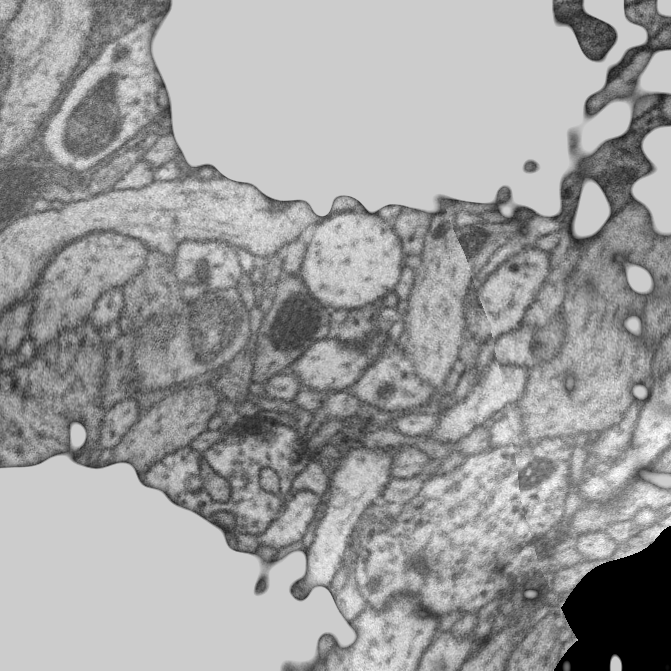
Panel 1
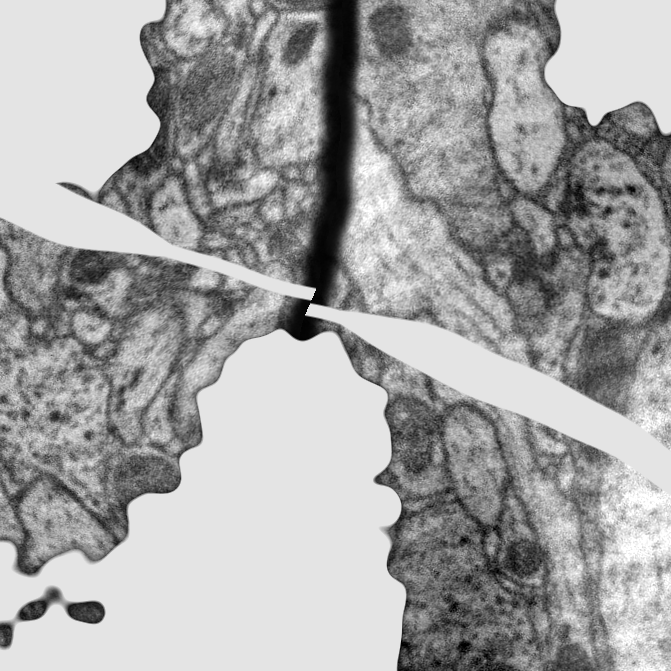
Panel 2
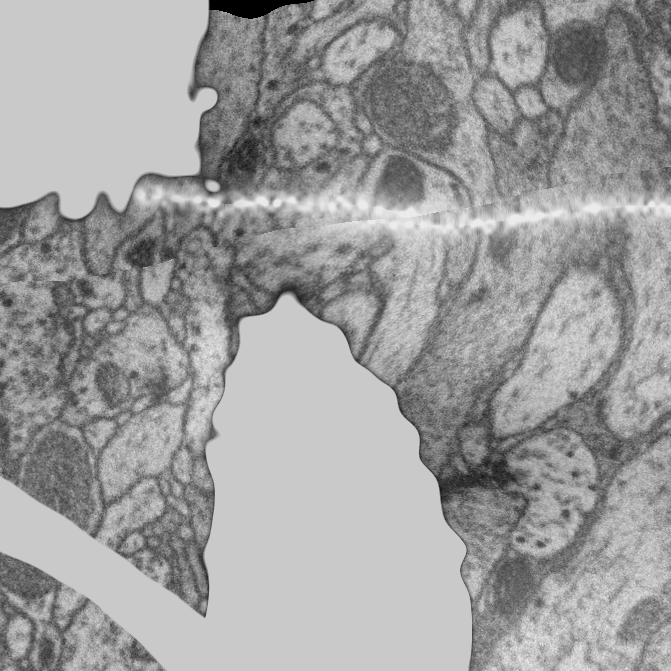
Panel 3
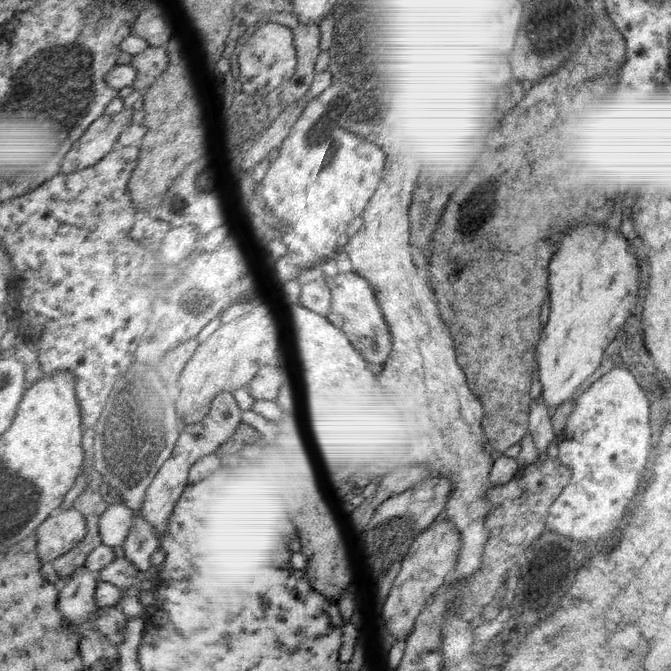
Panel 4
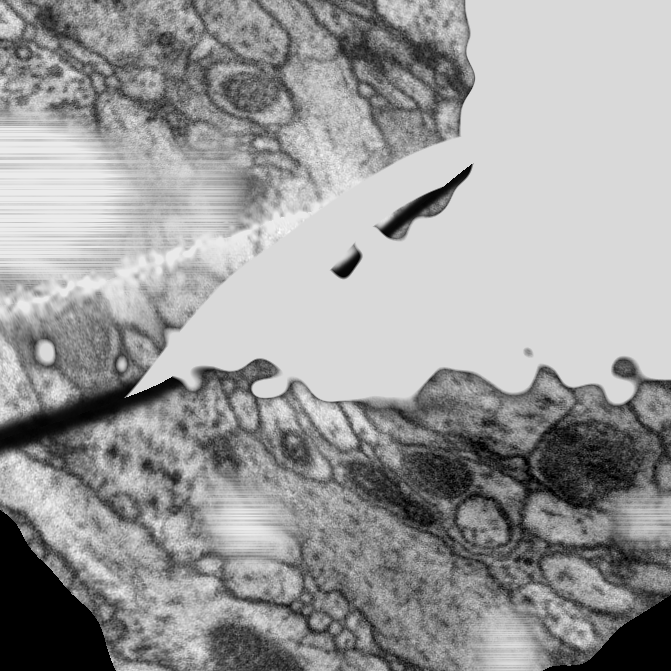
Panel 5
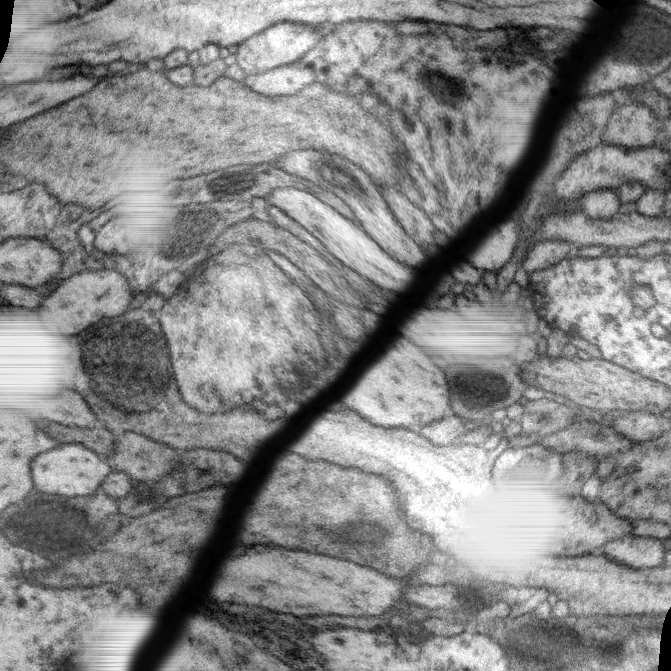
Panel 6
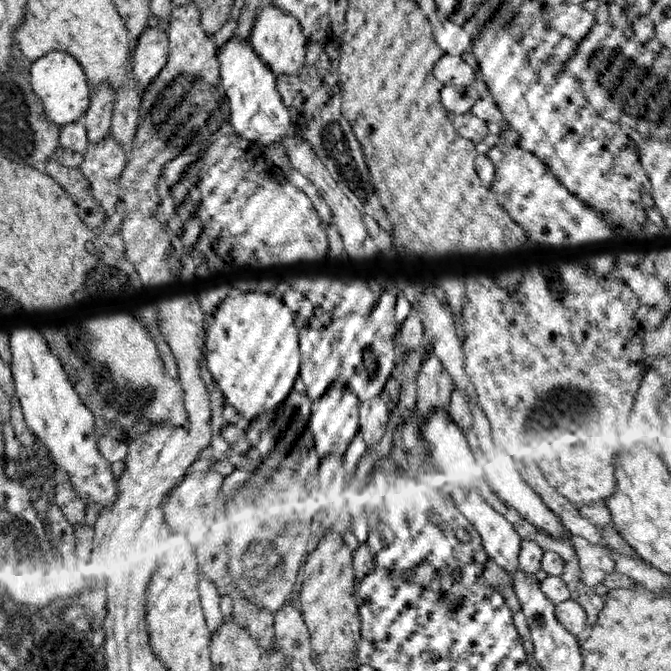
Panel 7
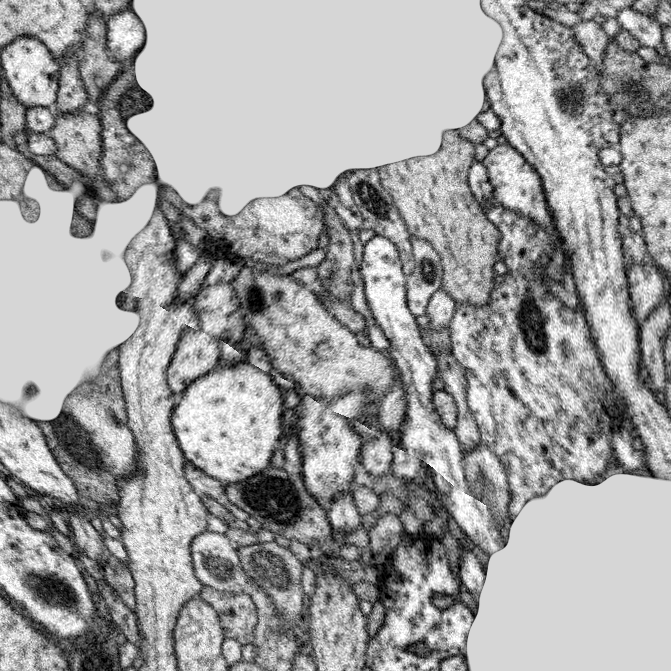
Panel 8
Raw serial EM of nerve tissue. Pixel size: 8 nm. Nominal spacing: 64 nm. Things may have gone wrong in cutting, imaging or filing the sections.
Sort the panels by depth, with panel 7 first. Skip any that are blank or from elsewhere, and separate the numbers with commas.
7, 1, 8, 6, 5, 2, 4, 3

